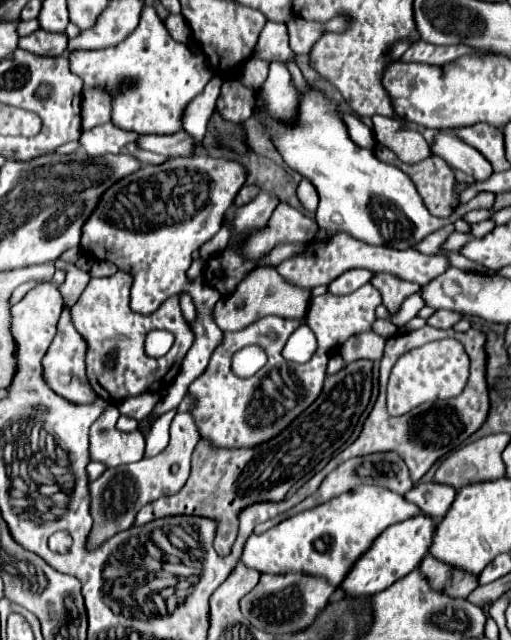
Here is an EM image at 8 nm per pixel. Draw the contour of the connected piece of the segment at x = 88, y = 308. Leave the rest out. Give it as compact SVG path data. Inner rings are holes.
M117 271L111 277L91 279L79 301L71 307L71 321L81 337L87 341L87 379L95 393L109 403L119 403L127 397L135 397L141 393L159 393L167 389L179 373L179 367L195 341L193 329L183 317L179 295L169 297L159 313L153 313L151 317L139 317L129 309L129 289L131 275L127 275L125 271ZM151 329L167 329L175 335L173 347L167 355L159 359L145 355L143 349L145 335Z

